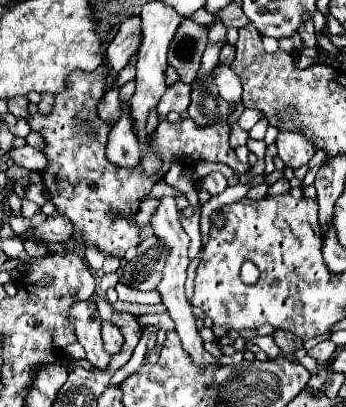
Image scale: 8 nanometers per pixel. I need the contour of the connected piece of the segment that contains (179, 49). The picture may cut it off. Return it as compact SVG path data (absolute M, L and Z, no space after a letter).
M185 18L171 40L171 50L167 52L169 66L177 66L179 78L187 84L195 78L195 68L201 66L201 56L207 46L207 26L199 26L193 20Z

